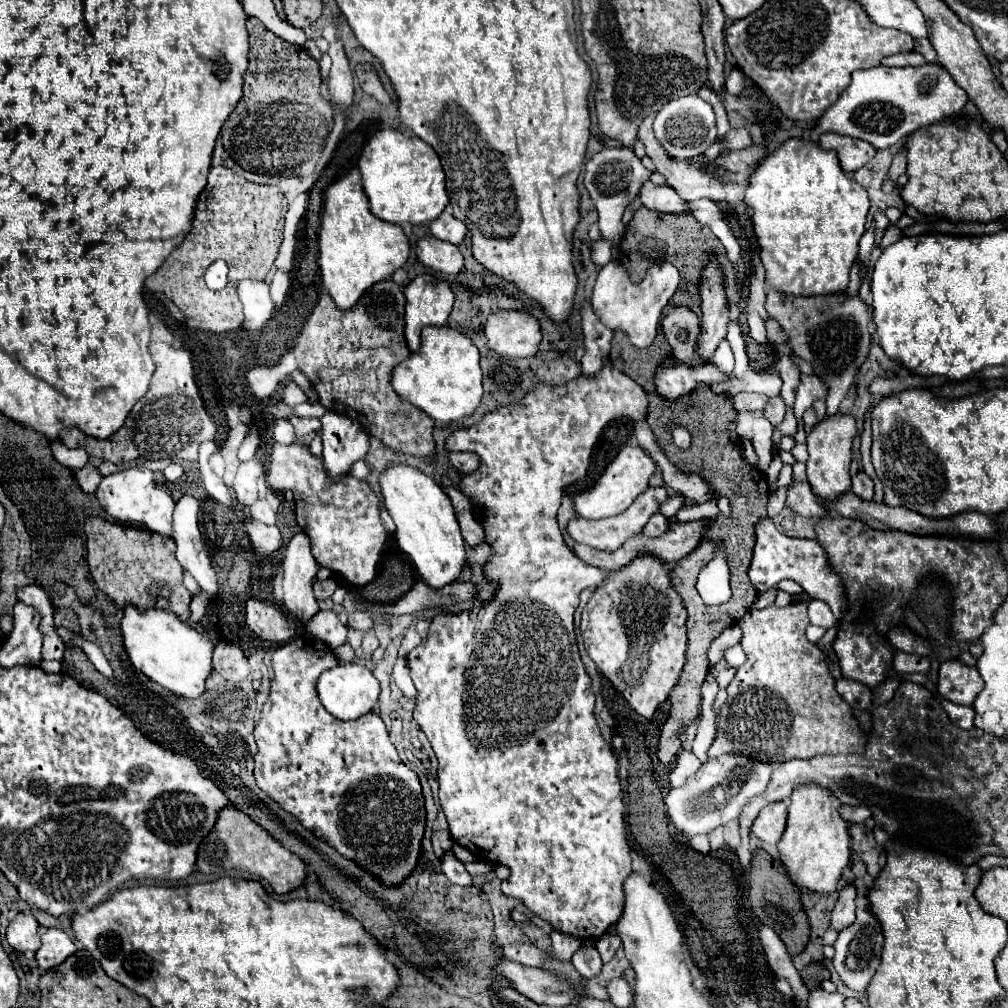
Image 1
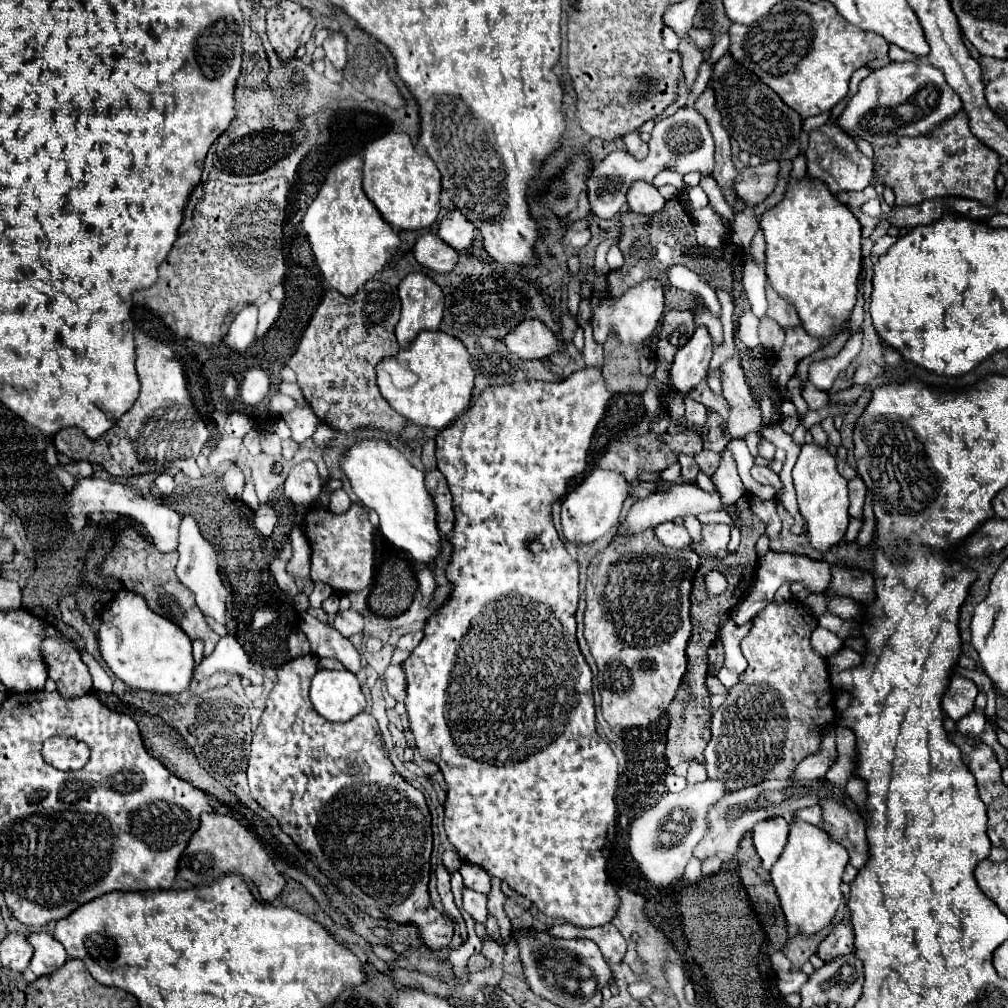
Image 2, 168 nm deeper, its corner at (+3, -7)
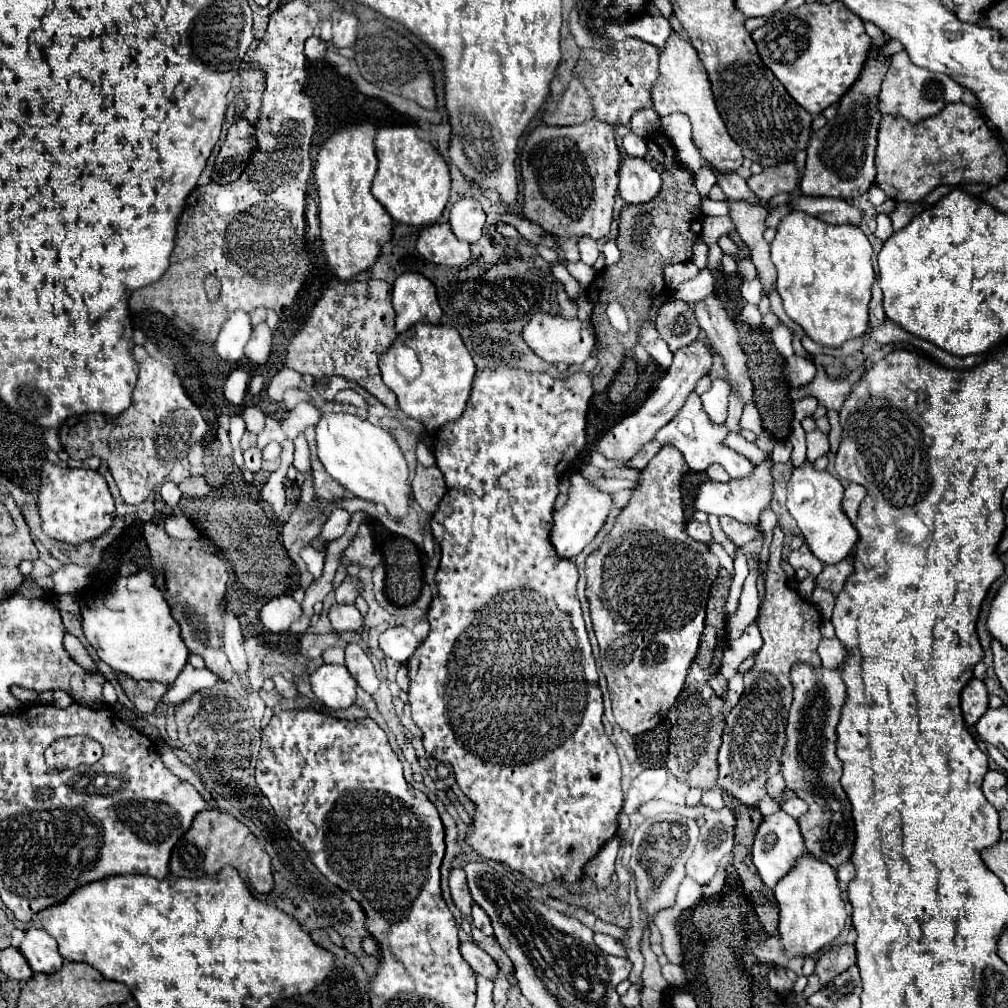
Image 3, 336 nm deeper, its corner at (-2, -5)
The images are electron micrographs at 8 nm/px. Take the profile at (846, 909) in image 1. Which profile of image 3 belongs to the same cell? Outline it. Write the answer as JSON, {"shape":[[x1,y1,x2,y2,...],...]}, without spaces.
{"shape":[[841,945,841,947,835,947,831,951,825,951,817,959,815,971,809,977,809,983,807,983,805,991,803,991,805,999,811,997,813,993,817,993,821,987,829,985,833,977,837,977,839,973,847,971,851,965,855,965,855,961,857,961,857,955,855,955,853,945]]}

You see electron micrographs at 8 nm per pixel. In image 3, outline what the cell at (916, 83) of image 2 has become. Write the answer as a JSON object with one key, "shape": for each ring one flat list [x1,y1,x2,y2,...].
{"shape":[[905,51,895,53,891,59,891,67,883,79,883,87,879,93,879,109,883,115,903,115,911,123,919,123,921,119,931,117,933,113,939,113,947,101,957,103,963,99,963,87,955,83,951,77,943,73,933,73,929,69,917,67]]}

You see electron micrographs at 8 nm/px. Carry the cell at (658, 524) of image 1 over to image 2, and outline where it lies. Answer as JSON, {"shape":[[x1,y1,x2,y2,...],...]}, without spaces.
{"shape":[[662,523,658,527,654,527,654,535,656,539,666,545,666,547,676,547,676,549,682,549,690,543,690,535,686,531,684,525,674,525,674,523]]}

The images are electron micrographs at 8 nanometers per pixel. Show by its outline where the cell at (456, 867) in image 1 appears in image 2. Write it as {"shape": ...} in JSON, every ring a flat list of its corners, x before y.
{"shape":[[468,887,462,891,462,909,476,921,486,921,486,895,478,891,470,891]]}

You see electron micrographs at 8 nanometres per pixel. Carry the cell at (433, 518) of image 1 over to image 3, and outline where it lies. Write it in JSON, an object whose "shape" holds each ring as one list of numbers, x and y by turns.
{"shape":[[323,413,315,425,315,441,319,461,323,463,327,473,337,479,345,489,349,489,361,499,383,503,395,521,407,515,411,503,411,489,407,483,407,461,399,445,385,429,375,427,357,415]]}

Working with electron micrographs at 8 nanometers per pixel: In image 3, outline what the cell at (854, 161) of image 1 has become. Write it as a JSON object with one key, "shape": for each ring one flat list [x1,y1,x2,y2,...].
{"shape":[[881,39,873,43,855,85,851,85,847,93,839,99,835,119,827,121,823,129,811,135,811,143,807,147,807,165,803,171,803,179,799,183,799,189,803,195,853,199,867,193,867,189,873,185,875,145,877,145,877,129,881,121,879,89,891,65,891,55,885,55,885,59,879,59,879,53,887,43,889,39]]}

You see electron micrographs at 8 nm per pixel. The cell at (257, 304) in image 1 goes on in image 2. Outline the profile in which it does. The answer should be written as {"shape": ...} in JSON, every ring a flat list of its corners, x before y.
{"shape":[[248,305,234,317,234,321,230,325,230,331,224,337,224,341,234,351,244,351,256,339,256,327,258,327,258,307]]}

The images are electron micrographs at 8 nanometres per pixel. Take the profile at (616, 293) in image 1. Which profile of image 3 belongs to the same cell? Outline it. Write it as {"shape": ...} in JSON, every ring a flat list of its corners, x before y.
{"shape":[[499,367,499,369,483,369,481,373,475,375,473,379,473,389,471,389,471,397,467,401,467,407,463,411,463,415,451,423,447,423,445,427,439,427,433,435,433,455,435,455,435,465,439,467,439,471,443,471,443,477,445,477,445,485,447,485,447,493,443,497,443,501,439,503,437,511,433,513,433,519,431,519,431,529,433,529,433,537,435,541,441,545,441,563,439,563,439,571,435,575,435,581,437,581,437,589,439,589,439,595,431,601,429,605,429,623,431,623,431,631,427,635,425,641,421,641,421,645,417,647,417,651,413,653,413,659,409,659,409,665,407,665,407,671,409,671,409,705,411,705,411,711,413,711,413,721,415,725,423,731,423,745,425,745,425,751,429,757,437,759,437,761,443,761,443,763,451,763,453,767,453,773,455,773,455,779,457,779,457,785,459,789,477,805,477,815,473,817,473,825,469,827,469,833,467,833,467,843,485,859,495,859,499,863,507,863,509,867,513,869,519,869,525,877,529,877,531,881,535,881,537,885,547,885,551,883,553,879,561,879,565,885,569,885,571,889,579,887,579,877,583,877,583,865,595,857,599,853,599,849,617,833,617,815,623,807,623,793,621,793,621,765,619,765,619,757,617,757,617,751,615,751,615,745,609,741,605,729,603,729,603,723,601,723,601,715,603,715,603,699,601,699,601,689,597,685,597,667,595,667,595,659,593,659,593,653,591,653,591,645,589,645,589,637,587,637,587,629,585,629,585,623,583,623,583,615,581,615,581,607,579,607,579,599,577,599,577,593,575,593,575,585,577,585,577,565,569,559,561,559,555,549,551,547,549,543,549,529,551,529,551,521,553,521,553,503,555,503,555,497,559,493,559,477,567,471,569,463,583,451,585,447,585,417,587,417,587,409,589,409,589,401,593,397,593,385,591,385,591,375,587,373,577,373,577,375,571,375,569,379,553,379,551,375,543,375,543,373,529,373,529,371,523,371,523,369,505,369,505,367]]}

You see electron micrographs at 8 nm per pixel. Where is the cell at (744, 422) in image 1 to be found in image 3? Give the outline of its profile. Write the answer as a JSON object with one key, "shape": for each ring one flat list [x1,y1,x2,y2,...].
{"shape":[[717,295,705,297,703,301,695,303,693,311,699,327,725,361,731,387,739,389,743,401,753,399,753,385,747,375,747,357,739,345,739,333,733,321,727,317,721,299,717,299]]}

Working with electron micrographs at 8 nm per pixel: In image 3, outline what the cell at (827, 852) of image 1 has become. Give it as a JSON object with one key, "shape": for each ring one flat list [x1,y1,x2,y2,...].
{"shape":[[805,853,795,869,791,869,773,889,779,905,779,941,785,957,807,957,829,945,841,931,847,919,845,901,841,899,837,873,831,865,817,861]]}

